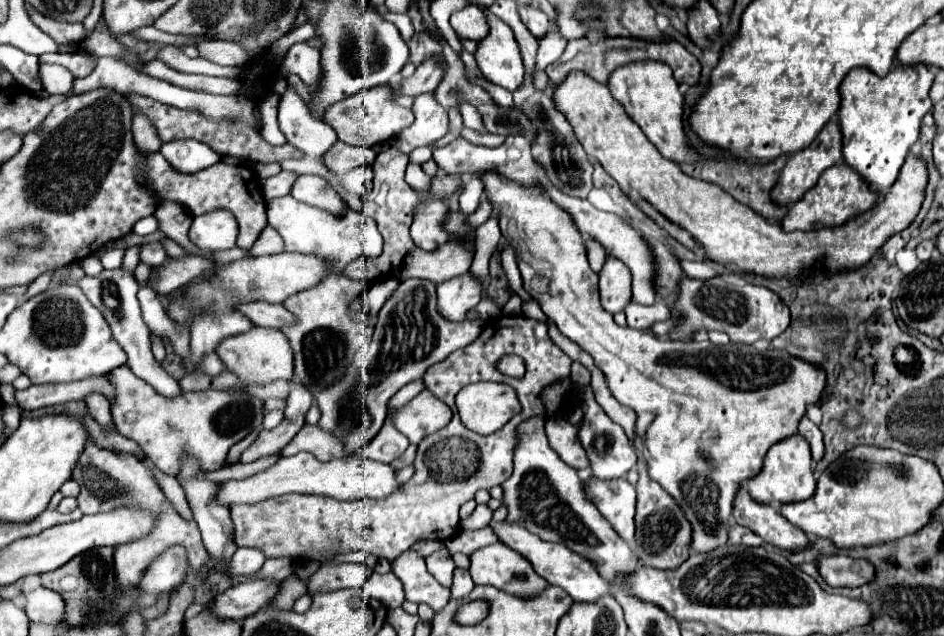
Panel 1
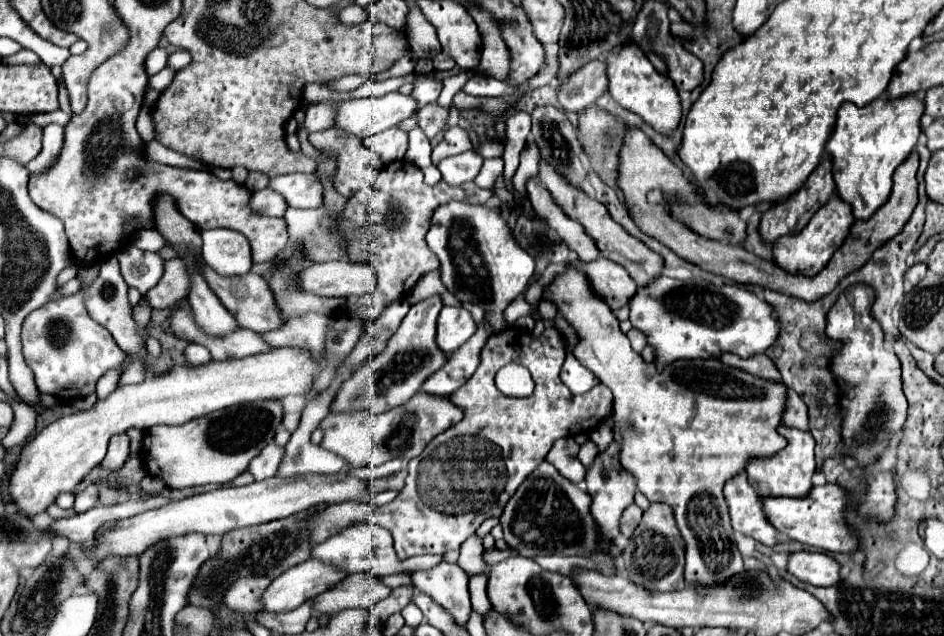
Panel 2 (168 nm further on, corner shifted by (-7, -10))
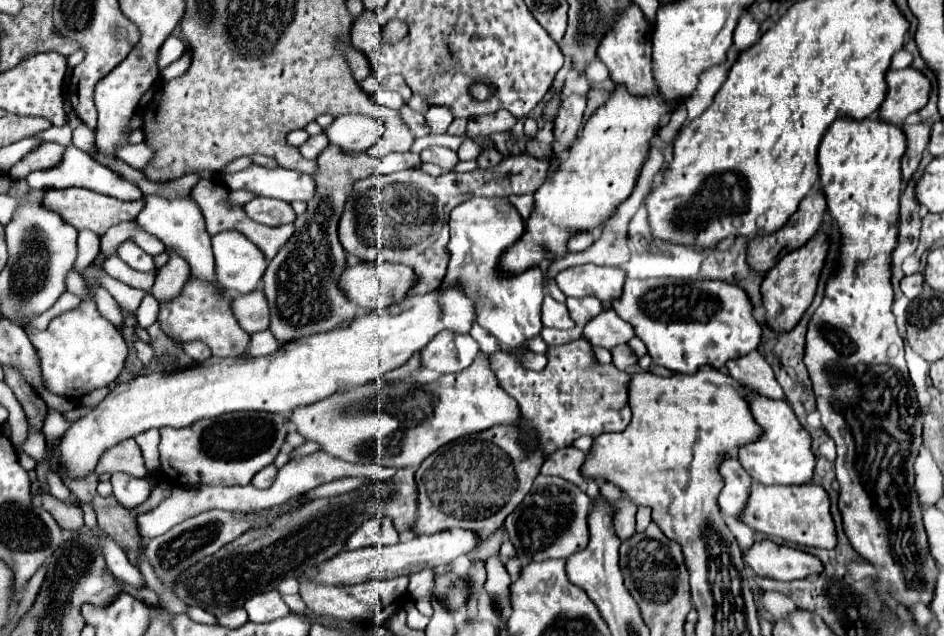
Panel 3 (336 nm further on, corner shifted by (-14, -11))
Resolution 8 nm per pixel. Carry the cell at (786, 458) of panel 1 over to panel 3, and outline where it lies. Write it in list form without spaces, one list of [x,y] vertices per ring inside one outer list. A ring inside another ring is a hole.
[[[748,394],[748,400],[750,400],[752,416],[762,426],[764,436],[758,442],[752,442],[738,450],[738,460],[744,466],[744,470],[752,476],[752,480],[766,486],[808,484],[814,476],[814,466],[816,466],[810,432],[798,422],[788,402],[770,400],[766,396],[750,396],[750,394]]]

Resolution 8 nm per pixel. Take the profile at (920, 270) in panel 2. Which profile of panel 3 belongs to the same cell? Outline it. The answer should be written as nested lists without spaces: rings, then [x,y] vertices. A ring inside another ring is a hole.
[[[912,274],[912,276],[904,276],[902,278],[902,292],[904,296],[909,298],[910,300],[913,300],[922,292],[922,290],[925,287],[925,280],[924,276],[922,274]]]

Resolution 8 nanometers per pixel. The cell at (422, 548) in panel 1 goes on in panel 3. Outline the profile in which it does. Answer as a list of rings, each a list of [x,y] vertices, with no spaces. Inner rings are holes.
[[[374,516],[366,522],[366,530],[358,530],[348,538],[346,548],[356,550],[362,546],[390,546],[398,542],[400,536],[398,530],[392,526],[392,520],[388,516]]]

